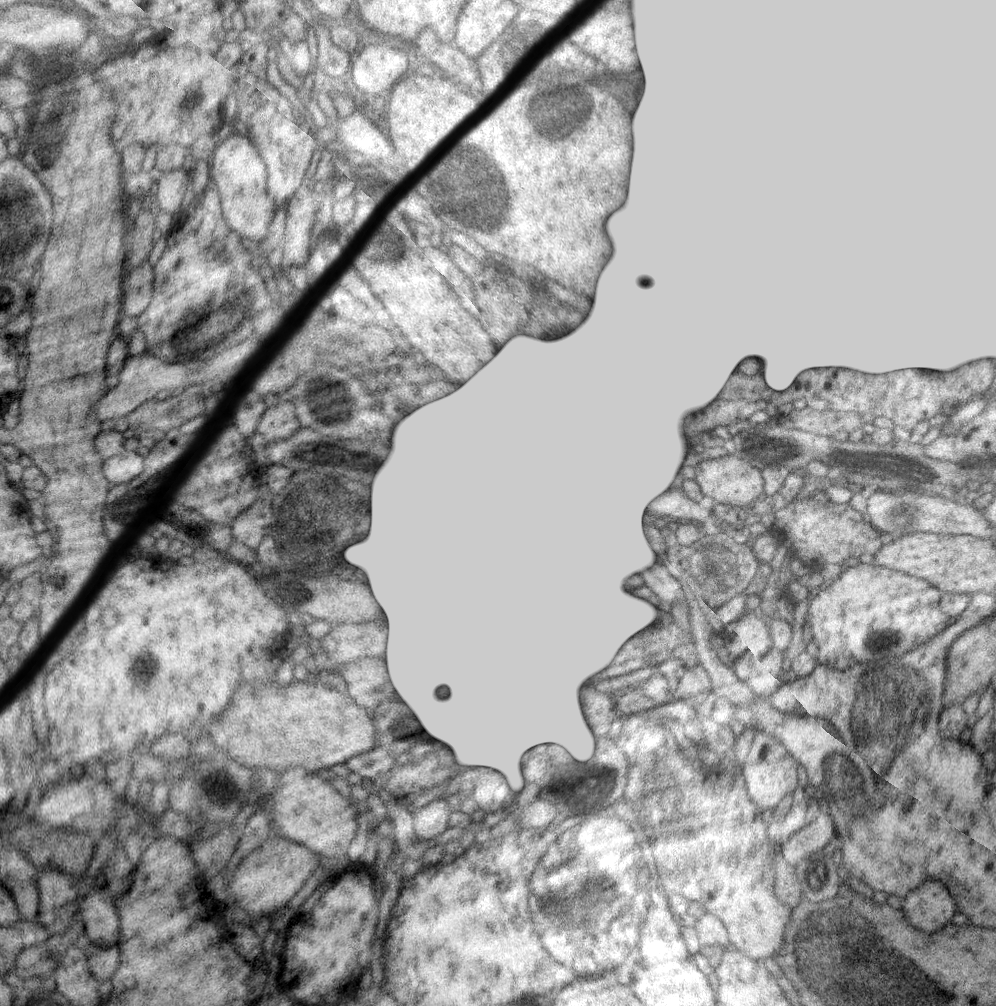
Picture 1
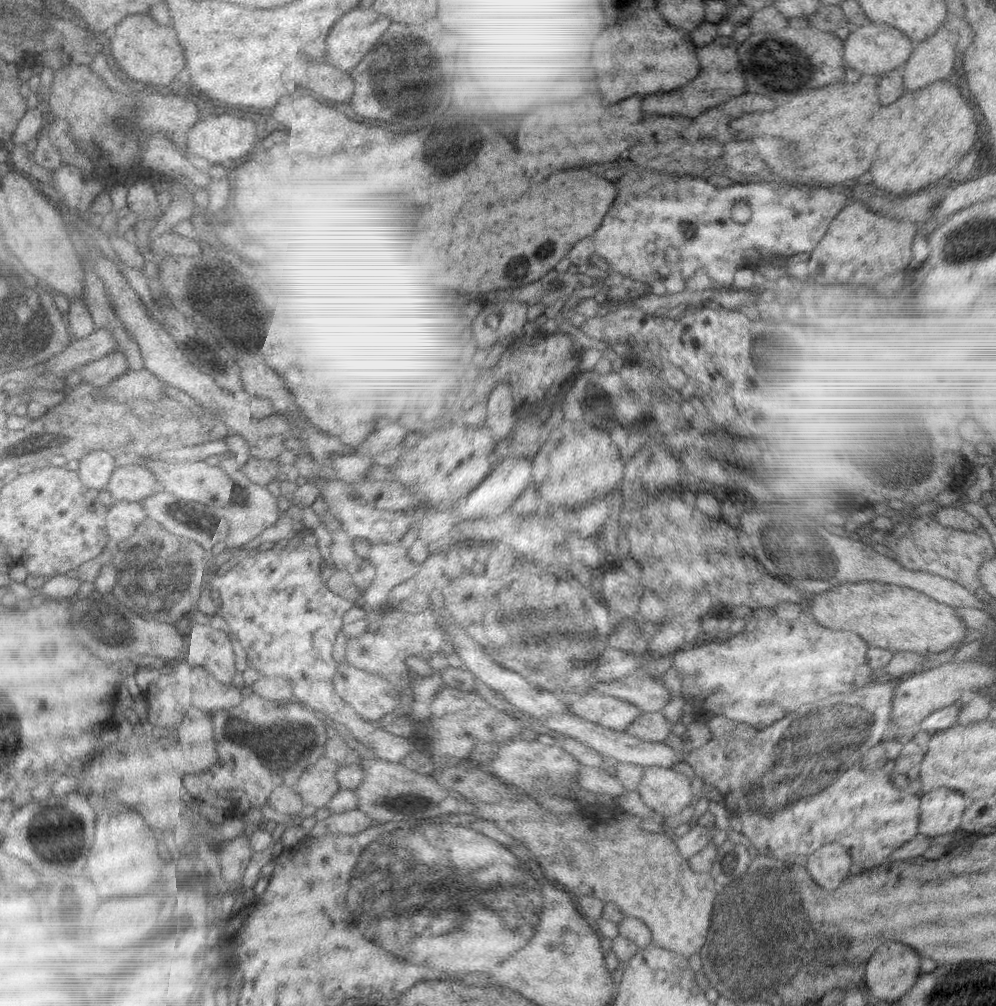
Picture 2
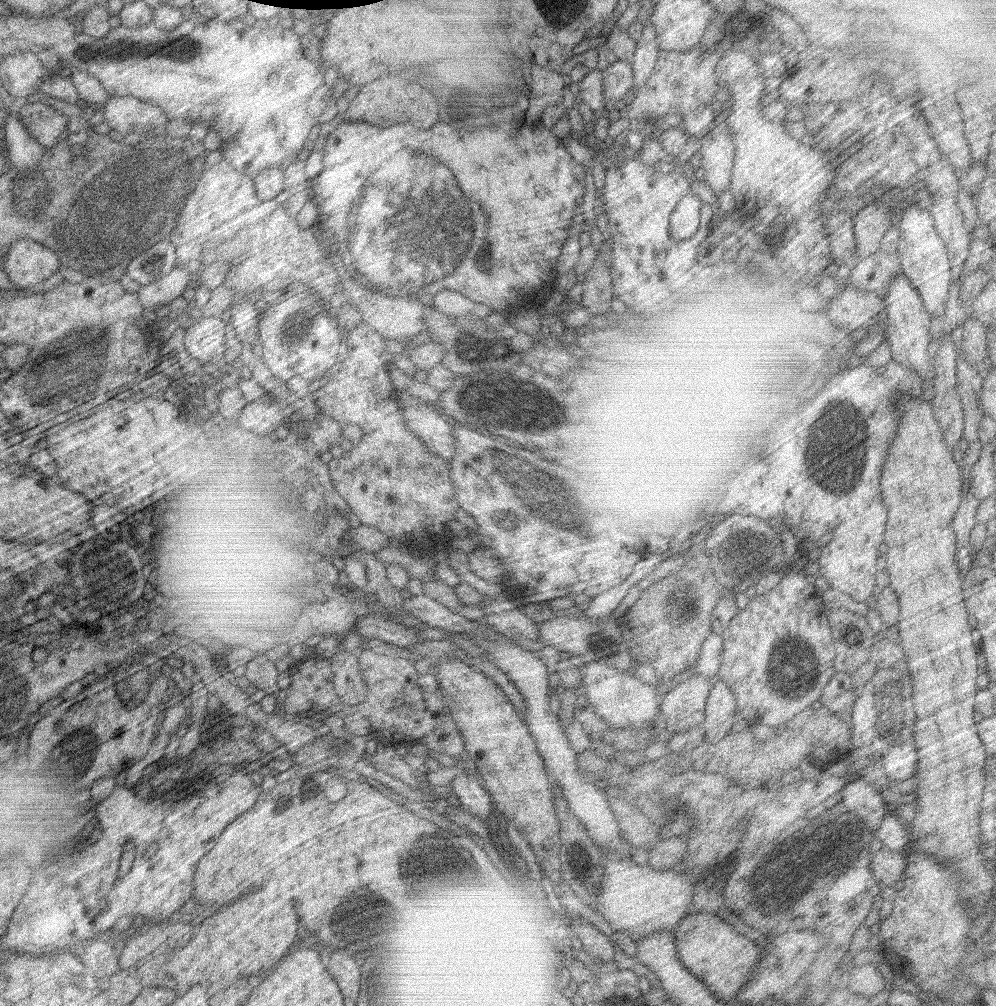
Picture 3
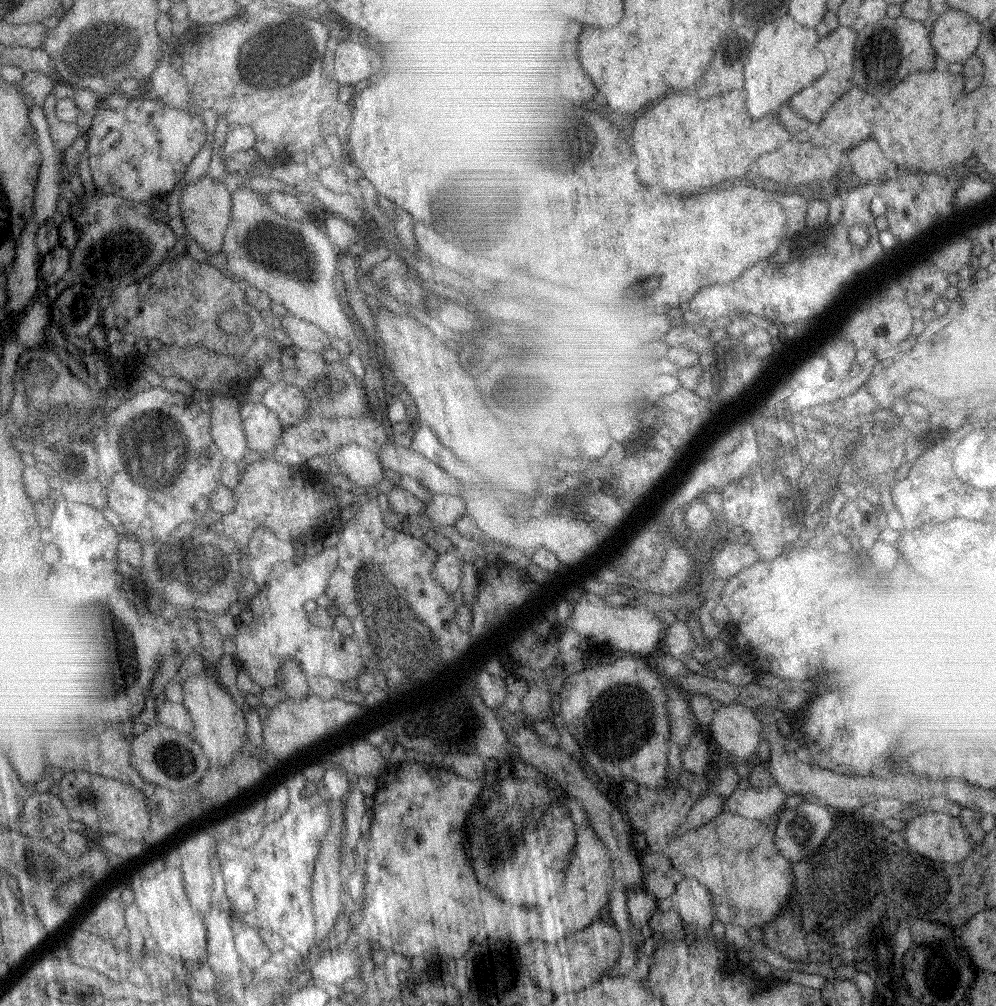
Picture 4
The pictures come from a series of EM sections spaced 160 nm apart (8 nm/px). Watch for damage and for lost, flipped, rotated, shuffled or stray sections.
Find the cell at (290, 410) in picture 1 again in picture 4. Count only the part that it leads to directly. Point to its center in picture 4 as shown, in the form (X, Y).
(261, 427)

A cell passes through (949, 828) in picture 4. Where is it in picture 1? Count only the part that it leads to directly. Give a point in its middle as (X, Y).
(928, 909)

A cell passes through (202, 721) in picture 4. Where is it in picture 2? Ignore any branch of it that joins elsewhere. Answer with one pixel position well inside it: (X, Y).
(124, 859)

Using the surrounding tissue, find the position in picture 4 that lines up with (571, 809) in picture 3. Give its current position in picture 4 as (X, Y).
(346, 327)

